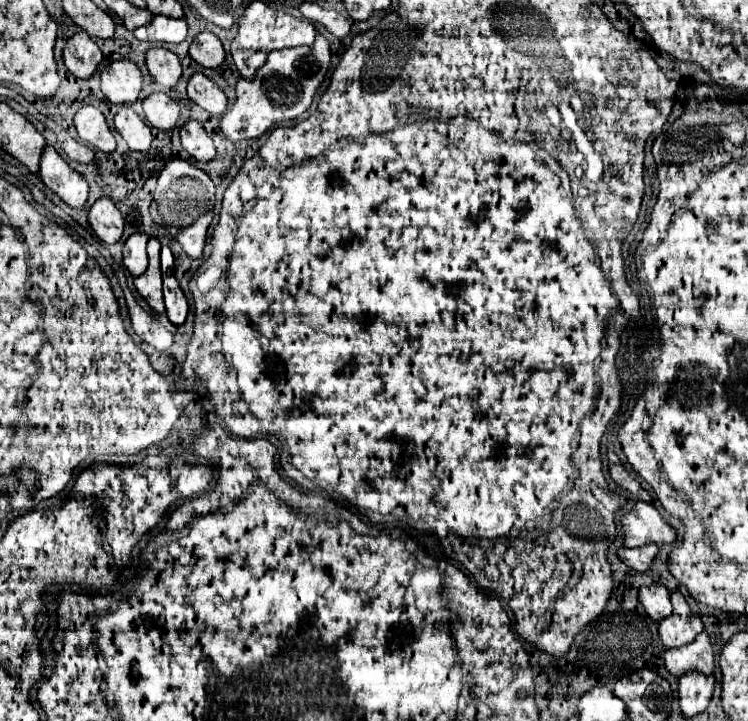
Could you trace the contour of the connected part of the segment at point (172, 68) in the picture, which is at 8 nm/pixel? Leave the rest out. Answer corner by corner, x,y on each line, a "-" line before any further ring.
151,47
151,49
147,49
145,57
147,57
149,75
153,77
153,81
157,81
169,89
173,89
179,83
181,63
173,51
169,51
165,47

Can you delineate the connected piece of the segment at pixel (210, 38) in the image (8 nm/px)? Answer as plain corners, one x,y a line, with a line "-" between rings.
199,33
189,45
189,55
199,65
209,67
209,69
219,67
223,63
223,59
225,59
223,45
213,33

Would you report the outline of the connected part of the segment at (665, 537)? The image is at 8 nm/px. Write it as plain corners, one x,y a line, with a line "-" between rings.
637,501
635,507
623,515
621,525
625,547
641,547
647,543
669,545
677,539
675,529
669,527
659,511
645,501

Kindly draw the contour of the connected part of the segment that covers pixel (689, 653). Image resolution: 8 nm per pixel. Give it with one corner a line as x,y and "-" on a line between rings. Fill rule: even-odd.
703,631
697,635
697,639
683,647
671,647
663,651
663,667
673,673
675,677
681,677
689,671
701,671
705,675
711,675
715,669
715,657
713,657
713,645
709,635

